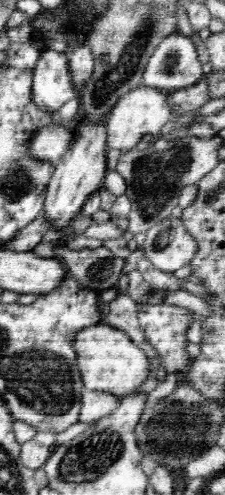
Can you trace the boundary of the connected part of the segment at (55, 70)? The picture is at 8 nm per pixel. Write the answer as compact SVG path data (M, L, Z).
M49 48L41 53L33 69L31 89L33 102L39 109L50 114L79 96L73 86L65 53Z

